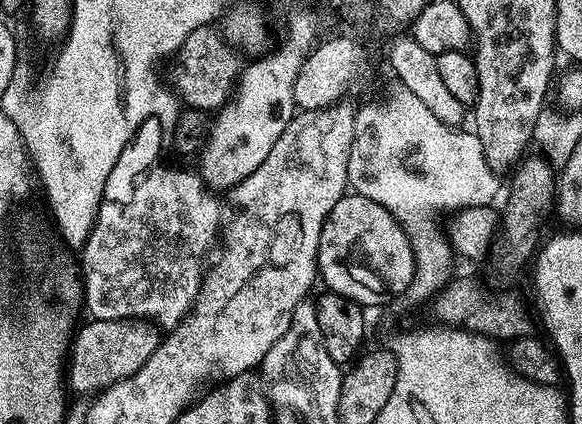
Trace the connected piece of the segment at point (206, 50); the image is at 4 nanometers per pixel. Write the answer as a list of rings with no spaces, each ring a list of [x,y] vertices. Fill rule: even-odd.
[[[217,26],[196,29],[178,50],[174,67],[173,90],[187,108],[217,112],[232,98],[244,70],[243,56],[227,41]]]

